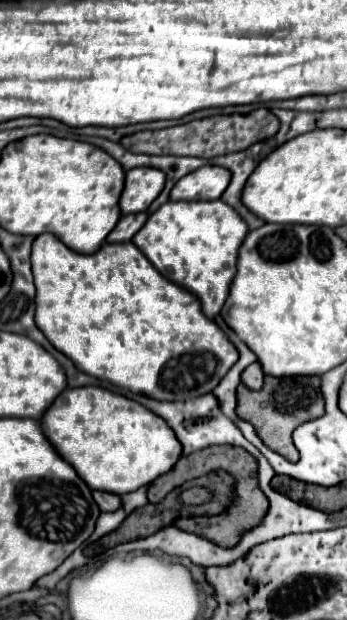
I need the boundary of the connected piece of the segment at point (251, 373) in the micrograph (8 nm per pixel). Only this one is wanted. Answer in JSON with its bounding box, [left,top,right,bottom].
[242,362,264,390]

